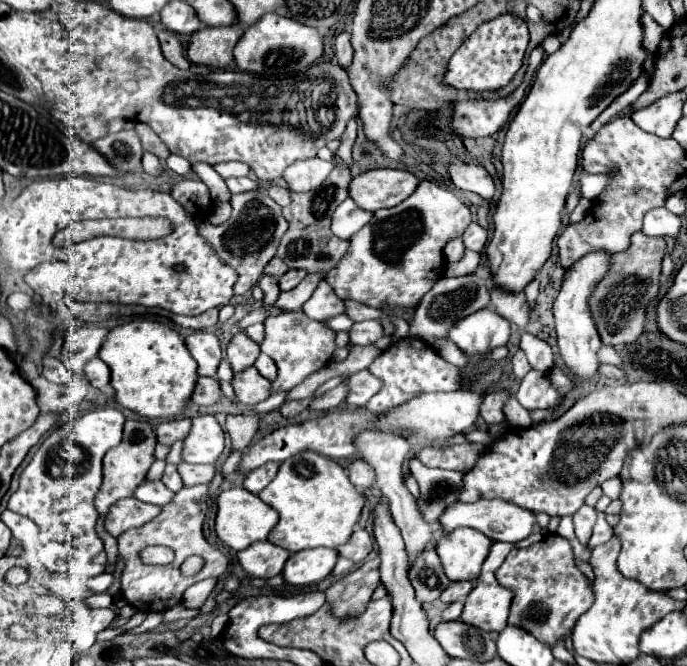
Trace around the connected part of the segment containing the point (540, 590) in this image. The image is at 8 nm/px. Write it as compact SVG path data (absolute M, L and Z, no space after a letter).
M555 533L545 535L543 541L527 549L513 547L495 575L503 587L509 587L515 593L509 623L529 629L529 633L541 637L541 641L551 647L575 627L577 617L593 603L593 589L575 565L571 543Z

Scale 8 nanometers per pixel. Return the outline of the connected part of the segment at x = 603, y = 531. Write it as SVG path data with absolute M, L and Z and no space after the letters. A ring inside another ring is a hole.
M599 513L597 523L595 523L595 527L593 527L593 535L591 535L591 539L589 539L589 549L595 549L597 545L607 543L611 537L613 537L613 529L611 529L609 523L605 521L605 513Z

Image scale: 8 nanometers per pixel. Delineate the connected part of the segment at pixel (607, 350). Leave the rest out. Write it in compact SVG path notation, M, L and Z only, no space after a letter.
M602 345L597 353L599 364L612 364L621 367L623 360L621 356L611 347Z

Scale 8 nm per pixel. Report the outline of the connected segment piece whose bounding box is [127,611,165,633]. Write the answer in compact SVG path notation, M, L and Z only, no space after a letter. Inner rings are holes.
M149 611L147 617L145 617L145 621L143 621L139 627L135 627L135 629L131 629L131 631L127 631L127 633L147 633L147 631L152 631L162 623L164 612L165 611Z

